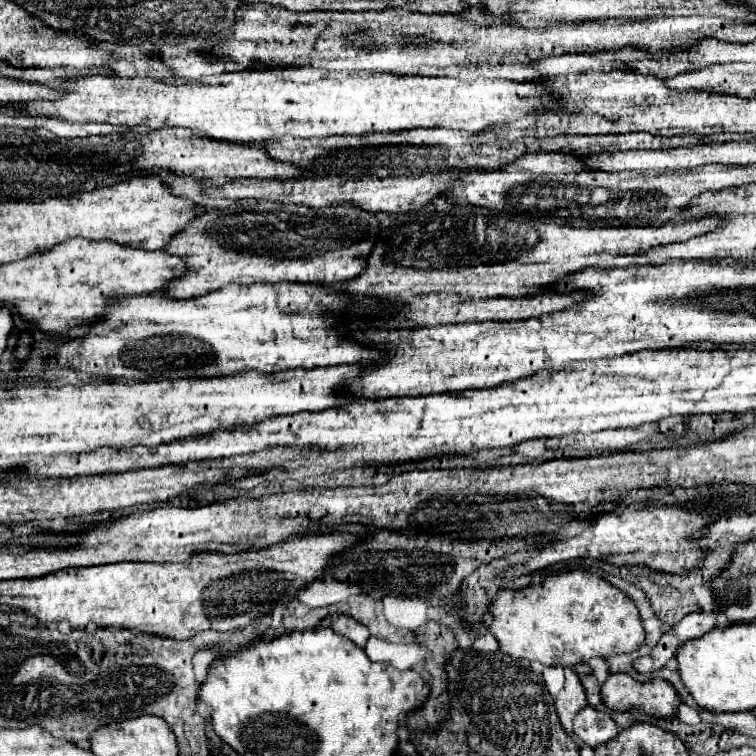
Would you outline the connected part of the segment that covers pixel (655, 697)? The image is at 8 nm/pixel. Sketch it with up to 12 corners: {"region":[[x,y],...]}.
{"region":[[612,674],[602,684],[610,710],[674,718],[682,704],[662,678]]}

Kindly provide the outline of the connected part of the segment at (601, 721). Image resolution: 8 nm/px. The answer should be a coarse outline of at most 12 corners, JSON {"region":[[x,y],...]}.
{"region":[[590,704],[574,716],[574,734],[588,746],[612,740],[620,728]]}

